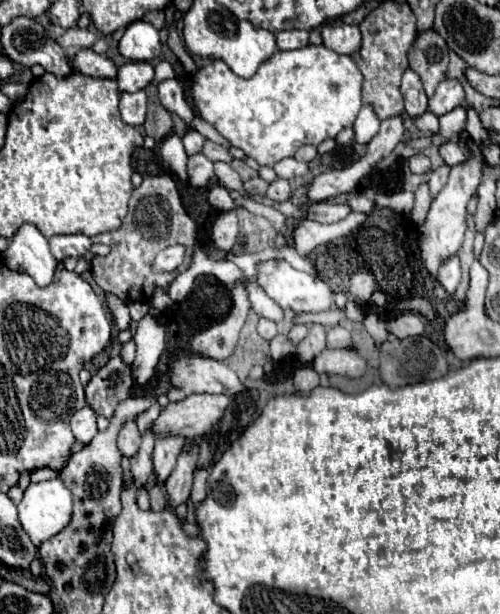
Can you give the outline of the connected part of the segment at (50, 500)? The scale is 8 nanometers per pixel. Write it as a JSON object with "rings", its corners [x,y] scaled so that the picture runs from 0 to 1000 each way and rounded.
{"rings":[[[120,779],[60,788],[36,821],[36,847],[60,879],[80,889],[140,850],[140,798],[124,792]]]}

